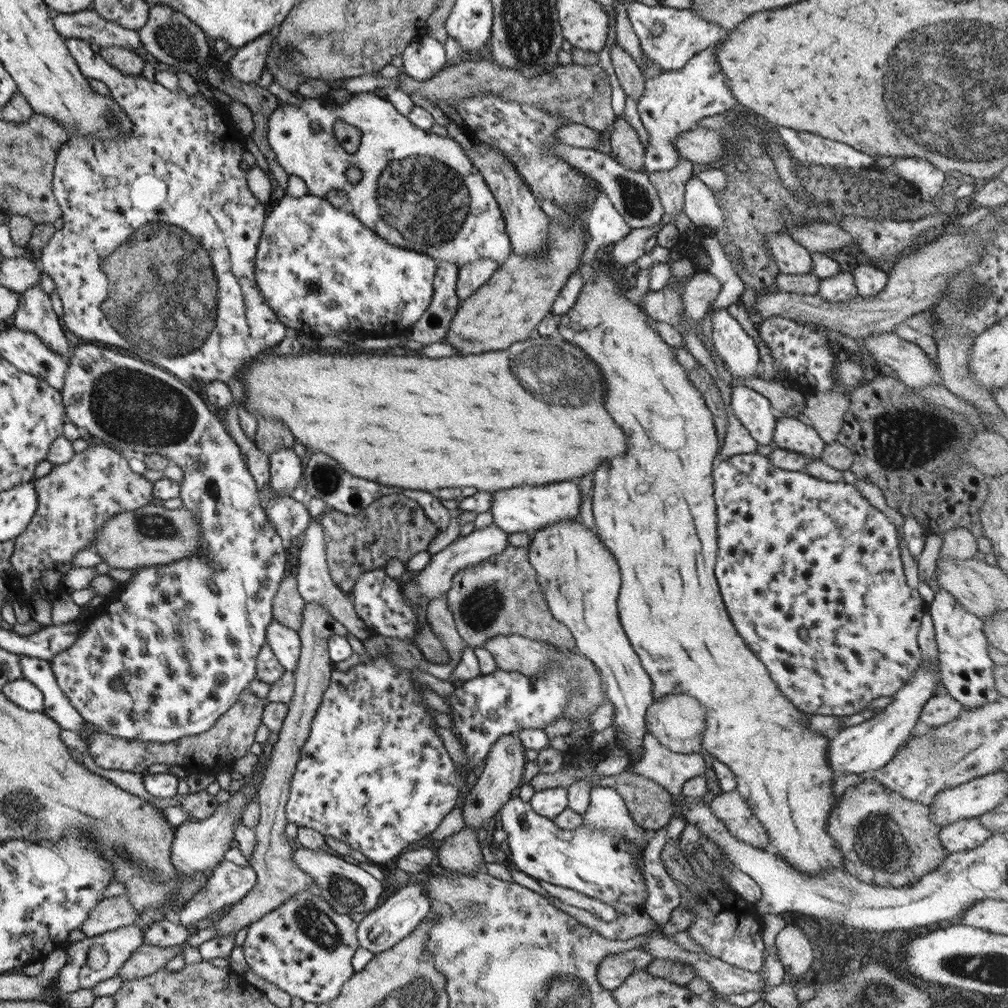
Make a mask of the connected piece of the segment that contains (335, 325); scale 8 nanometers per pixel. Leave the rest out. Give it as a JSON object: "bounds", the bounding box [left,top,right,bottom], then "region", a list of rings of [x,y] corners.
{"bounds":[255,194,436,339],"region":[[[285,194],[277,203],[268,205],[268,213],[263,224],[263,231],[255,262],[255,281],[261,295],[266,299],[268,306],[277,314],[277,318],[284,323],[287,328],[293,328],[298,334],[306,334],[314,339],[322,336],[336,335],[336,332],[347,332],[358,338],[368,336],[399,336],[406,334],[413,324],[427,310],[432,300],[433,282],[436,274],[436,260],[422,252],[416,252],[408,248],[398,248],[390,244],[387,240],[380,238],[371,228],[364,226],[353,213],[347,213],[340,208],[334,207],[324,196],[314,196],[306,194],[302,197],[292,197]]]}

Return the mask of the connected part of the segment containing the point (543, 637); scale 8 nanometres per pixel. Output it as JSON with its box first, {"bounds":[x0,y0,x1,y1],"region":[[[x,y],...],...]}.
{"bounds":[448,547,575,649],"region":[[[506,547],[499,555],[484,559],[478,566],[456,572],[448,591],[448,605],[458,634],[472,648],[498,635],[520,635],[558,647],[574,649],[575,640],[568,627],[550,613],[539,587],[536,571],[528,562],[526,547]]]}

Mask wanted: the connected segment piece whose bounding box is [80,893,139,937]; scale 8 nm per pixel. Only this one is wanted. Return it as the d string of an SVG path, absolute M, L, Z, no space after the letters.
M122 895L102 899L91 910L90 916L80 928L86 937L100 936L132 924L139 917L129 896Z

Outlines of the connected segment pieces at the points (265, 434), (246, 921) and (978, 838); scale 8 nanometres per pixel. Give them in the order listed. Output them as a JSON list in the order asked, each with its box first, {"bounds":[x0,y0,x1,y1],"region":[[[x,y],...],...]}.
[{"bounds":[252,416,295,456],"region":[[[263,416],[258,420],[257,431],[252,440],[264,454],[270,456],[273,452],[283,448],[293,448],[295,438],[282,422]]]},{"bounds":[212,603,348,937],"region":[[[306,603],[301,619],[301,627],[297,632],[301,640],[301,651],[294,671],[295,691],[288,704],[289,711],[279,732],[278,742],[274,744],[273,750],[270,752],[272,755],[270,764],[257,792],[261,815],[258,825],[253,829],[257,837],[257,844],[249,860],[250,867],[257,874],[257,883],[212,927],[218,931],[215,937],[225,937],[234,930],[251,925],[267,912],[284,904],[295,894],[300,894],[305,890],[315,892],[318,888],[317,882],[310,875],[304,873],[293,859],[293,849],[284,832],[287,824],[285,804],[289,797],[290,781],[295,772],[300,749],[310,736],[310,723],[316,714],[324,691],[328,688],[331,672],[334,669],[327,651],[327,640],[332,635],[346,636],[347,638],[348,630],[330,613],[326,612],[326,608],[320,608],[320,604]]]},{"bounds":[939,817,992,853],"region":[[[978,817],[957,820],[941,827],[939,832],[940,844],[950,853],[976,848],[991,836],[992,832],[980,823]]]}]

